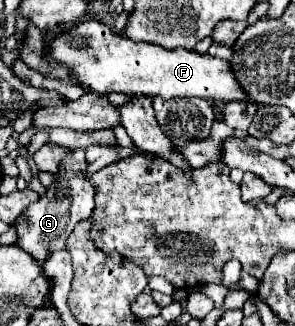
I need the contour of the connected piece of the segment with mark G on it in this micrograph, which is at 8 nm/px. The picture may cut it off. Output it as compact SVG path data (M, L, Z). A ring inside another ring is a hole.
M83 148L71 150L61 162L59 162L59 172L55 174L55 182L47 188L45 194L39 196L37 202L33 202L25 214L27 218L19 218L17 220L17 232L19 232L19 240L17 246L27 250L29 254L33 254L33 258L43 266L45 258L63 248L69 234L73 232L75 224L79 224L83 218L91 216L93 210L93 196L97 192L95 184L91 182L89 176L83 176L83 172L87 170L87 156Z

